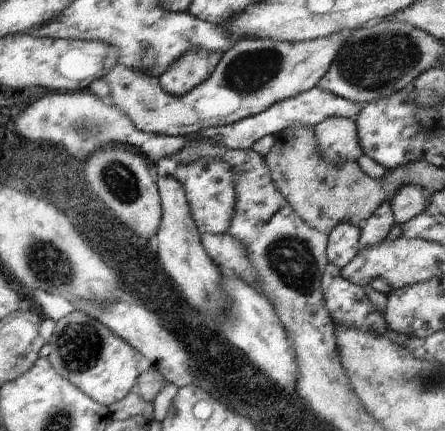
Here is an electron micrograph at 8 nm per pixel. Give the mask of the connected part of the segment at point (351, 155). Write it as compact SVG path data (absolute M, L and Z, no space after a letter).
M330 117L312 128L317 153L331 165L342 161L358 162L364 151L359 143L357 126L349 118Z

